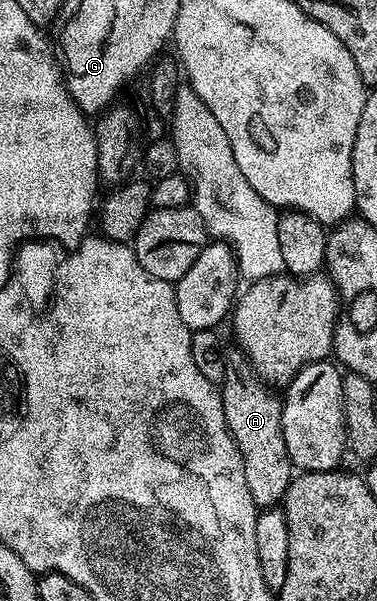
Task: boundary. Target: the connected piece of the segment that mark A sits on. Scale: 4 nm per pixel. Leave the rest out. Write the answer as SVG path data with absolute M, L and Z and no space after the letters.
M248 364L231 365L226 371L226 379L220 384L224 420L232 440L238 445L244 460L244 480L248 480L248 492L259 508L274 508L286 495L290 479L296 470L290 464L288 448L284 444L282 431L282 403Z

